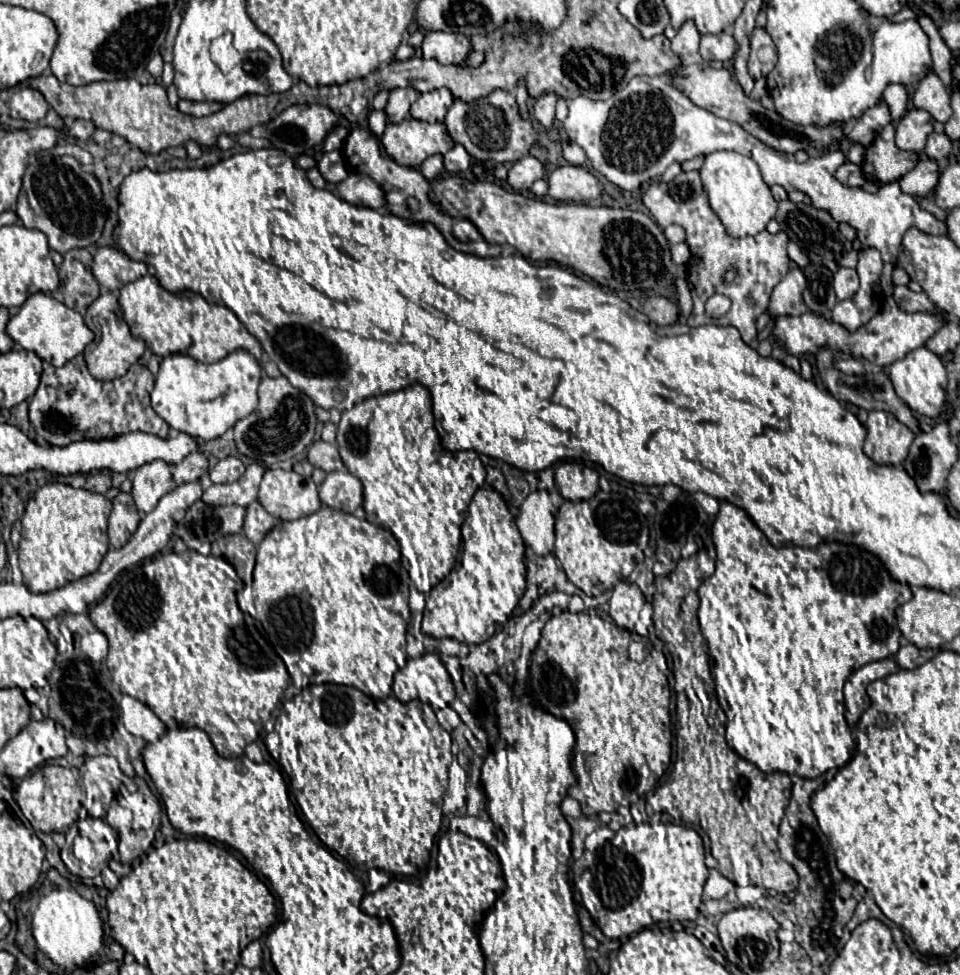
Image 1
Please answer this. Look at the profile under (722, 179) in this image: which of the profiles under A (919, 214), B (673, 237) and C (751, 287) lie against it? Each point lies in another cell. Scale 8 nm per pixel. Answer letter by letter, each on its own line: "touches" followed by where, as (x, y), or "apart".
A: touches (743, 155)
B: apart
C: touches (718, 217)

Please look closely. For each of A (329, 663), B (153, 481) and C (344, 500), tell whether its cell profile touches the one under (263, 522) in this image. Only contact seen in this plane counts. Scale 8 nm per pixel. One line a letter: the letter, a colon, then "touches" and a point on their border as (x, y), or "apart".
A: touches (267, 533)
B: apart
C: apart

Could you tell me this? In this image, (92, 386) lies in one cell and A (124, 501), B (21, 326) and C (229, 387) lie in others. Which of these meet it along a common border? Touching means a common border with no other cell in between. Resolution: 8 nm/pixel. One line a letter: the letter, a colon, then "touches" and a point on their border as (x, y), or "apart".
A: apart
B: touches (64, 364)
C: touches (156, 412)

